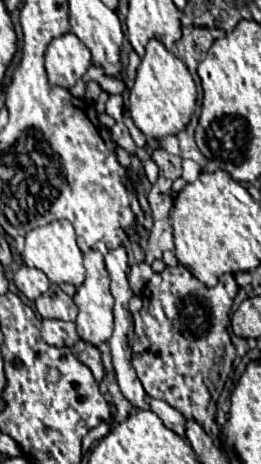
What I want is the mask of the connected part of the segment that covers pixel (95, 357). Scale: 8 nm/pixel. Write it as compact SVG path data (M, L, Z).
M77 341L71 351L73 351L73 355L75 355L83 365L87 365L87 367L91 369L95 381L101 383L105 371L103 371L103 363L101 363L101 353L99 353L99 349L93 347L93 345L89 345L89 343L85 343L85 341Z

